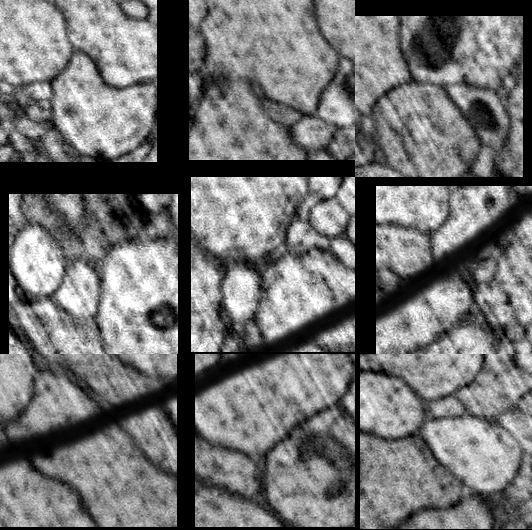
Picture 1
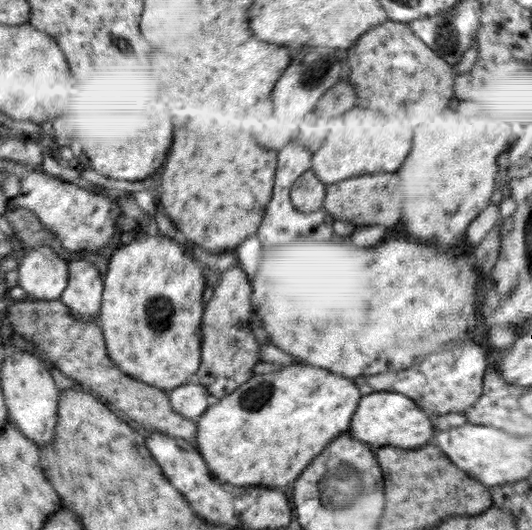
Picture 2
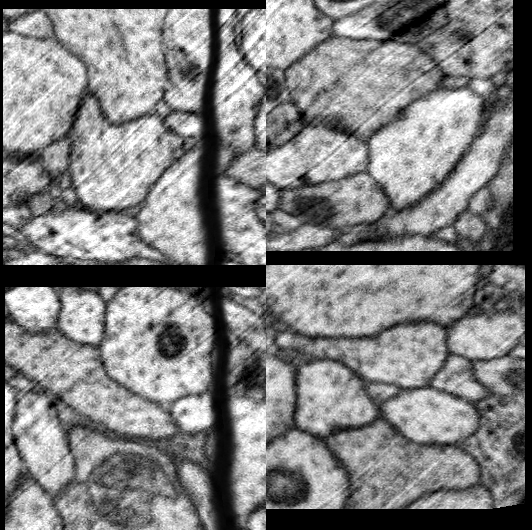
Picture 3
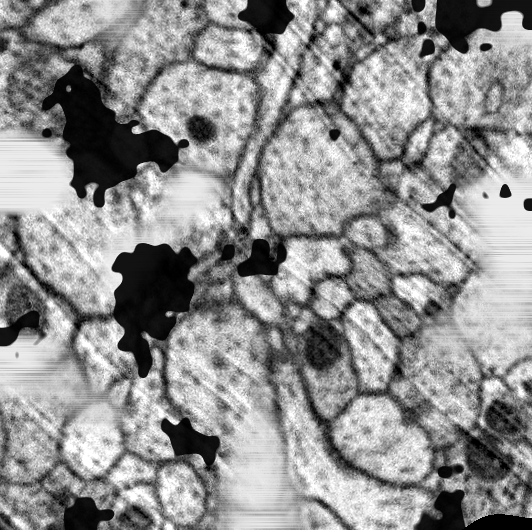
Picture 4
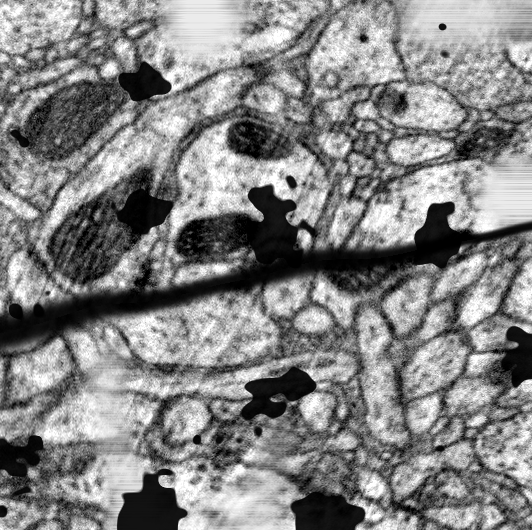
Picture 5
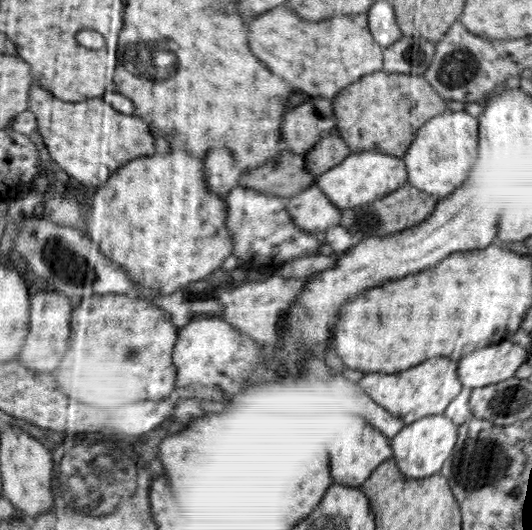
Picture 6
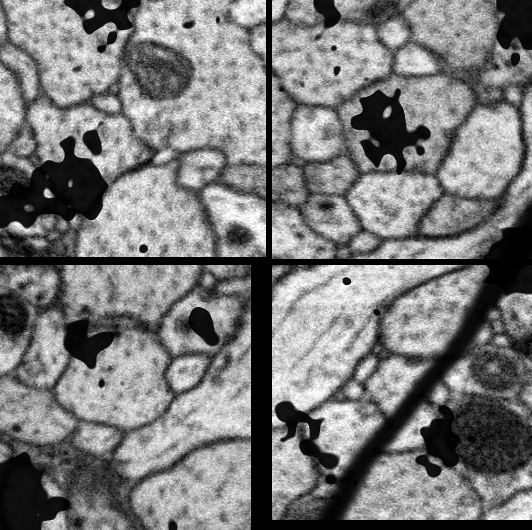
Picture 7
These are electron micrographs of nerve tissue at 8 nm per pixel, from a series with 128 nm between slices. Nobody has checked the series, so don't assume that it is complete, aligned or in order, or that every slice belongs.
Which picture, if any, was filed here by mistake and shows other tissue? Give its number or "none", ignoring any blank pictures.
5

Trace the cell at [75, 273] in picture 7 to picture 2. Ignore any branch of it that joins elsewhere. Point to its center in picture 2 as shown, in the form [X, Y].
[217, 181]

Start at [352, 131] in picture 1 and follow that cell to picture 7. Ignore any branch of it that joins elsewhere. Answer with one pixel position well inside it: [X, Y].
[283, 185]

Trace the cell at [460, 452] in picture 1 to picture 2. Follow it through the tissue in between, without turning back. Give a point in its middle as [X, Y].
[490, 455]

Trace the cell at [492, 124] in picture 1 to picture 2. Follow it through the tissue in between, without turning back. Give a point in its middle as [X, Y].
[450, 36]

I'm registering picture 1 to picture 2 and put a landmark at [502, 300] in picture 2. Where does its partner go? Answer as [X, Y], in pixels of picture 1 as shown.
[512, 303]

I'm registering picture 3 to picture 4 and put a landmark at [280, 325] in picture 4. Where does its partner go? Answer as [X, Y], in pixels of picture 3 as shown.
[290, 243]

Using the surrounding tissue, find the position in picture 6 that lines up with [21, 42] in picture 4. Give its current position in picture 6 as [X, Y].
[46, 504]

